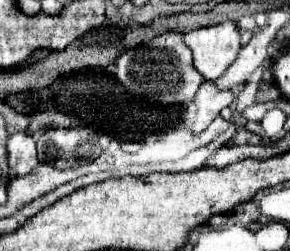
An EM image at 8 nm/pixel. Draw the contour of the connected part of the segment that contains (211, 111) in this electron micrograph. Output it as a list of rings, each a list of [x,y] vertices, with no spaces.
[[[205,81],[197,89],[195,99],[189,103],[189,107],[187,107],[185,115],[183,115],[183,123],[193,133],[201,133],[221,113],[221,109],[231,105],[231,103],[233,103],[233,93],[231,91],[215,89],[213,81],[211,83]]]

